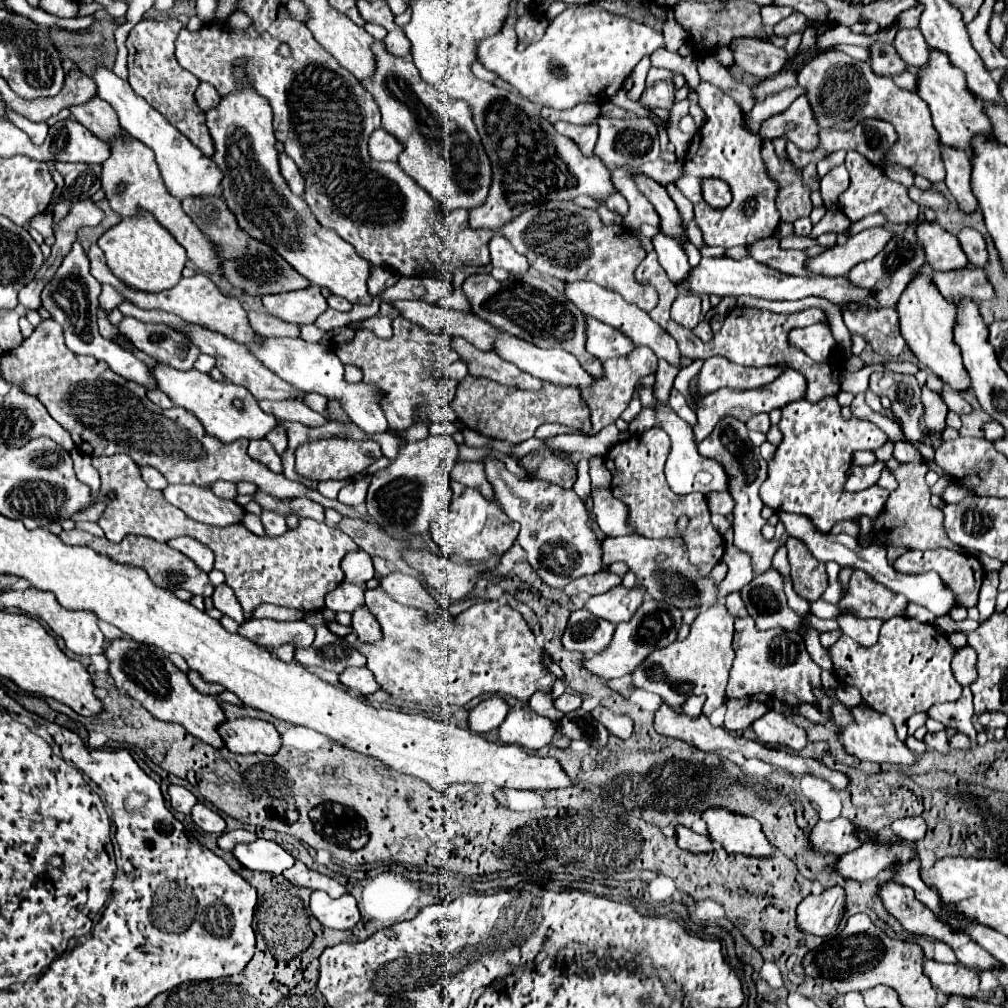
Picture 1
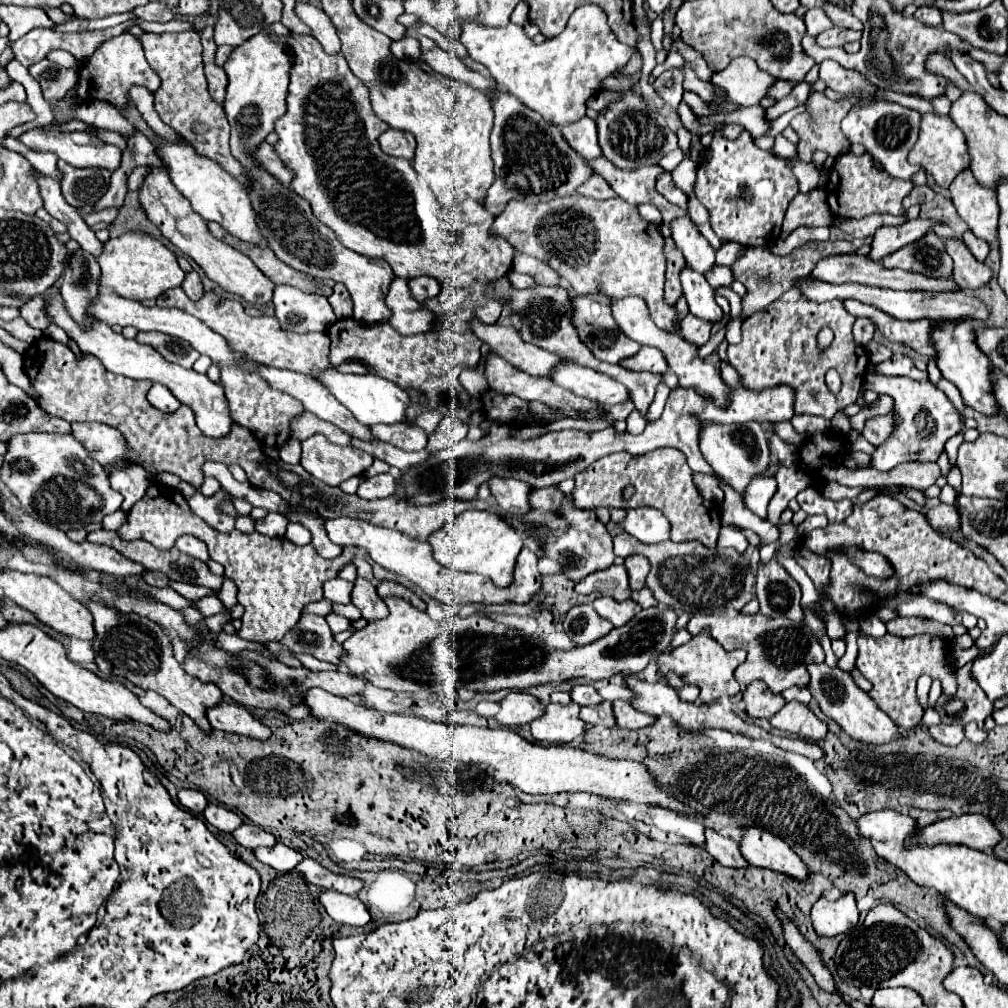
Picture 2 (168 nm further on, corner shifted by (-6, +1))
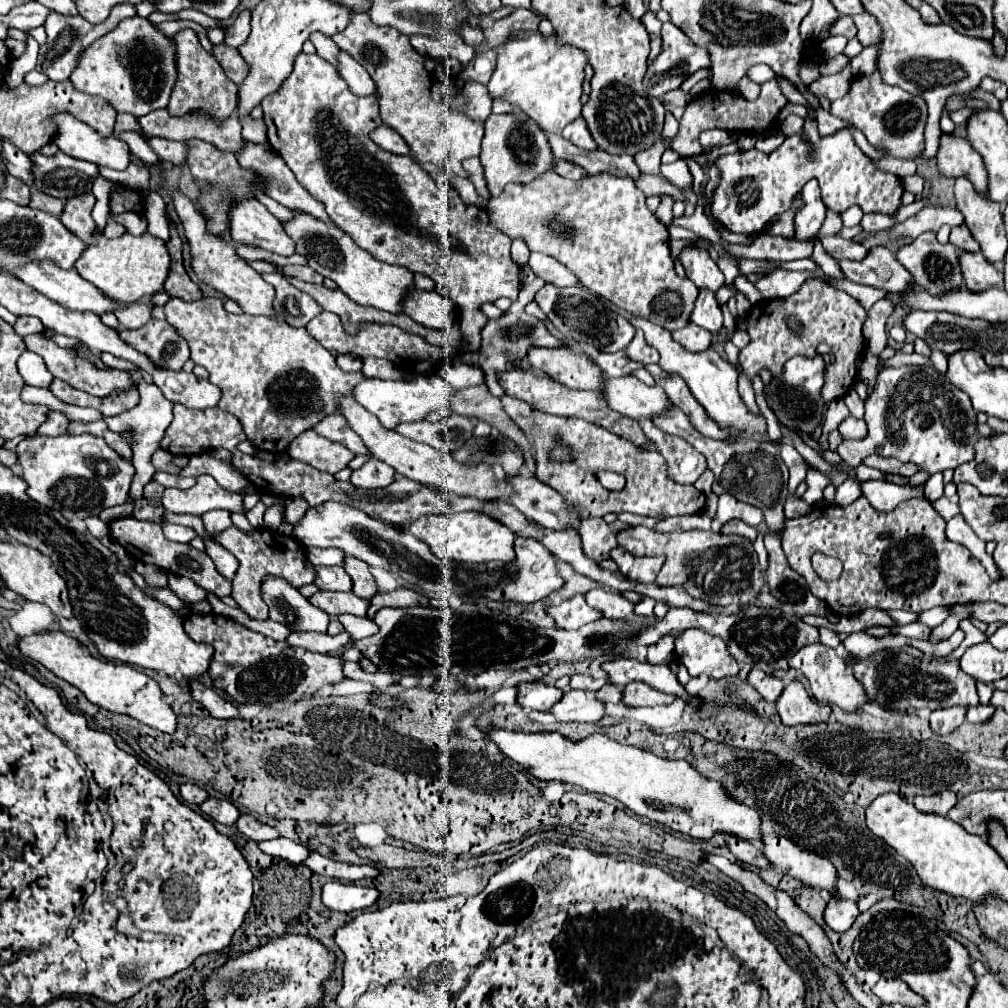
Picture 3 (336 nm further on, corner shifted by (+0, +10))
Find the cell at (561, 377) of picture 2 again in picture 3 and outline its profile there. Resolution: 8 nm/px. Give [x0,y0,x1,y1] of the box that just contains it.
[602,375,668,419]

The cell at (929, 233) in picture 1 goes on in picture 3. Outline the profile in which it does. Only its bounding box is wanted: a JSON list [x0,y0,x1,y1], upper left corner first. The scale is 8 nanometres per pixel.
[960,251,1004,291]

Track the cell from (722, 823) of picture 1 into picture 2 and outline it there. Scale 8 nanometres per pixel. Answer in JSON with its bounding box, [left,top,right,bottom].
[740,828,810,880]

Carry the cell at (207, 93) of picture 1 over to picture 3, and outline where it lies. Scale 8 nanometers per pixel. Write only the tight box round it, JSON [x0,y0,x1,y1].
[212,45,248,83]

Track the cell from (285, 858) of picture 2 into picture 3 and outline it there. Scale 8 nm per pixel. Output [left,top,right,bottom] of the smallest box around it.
[258,837,308,865]

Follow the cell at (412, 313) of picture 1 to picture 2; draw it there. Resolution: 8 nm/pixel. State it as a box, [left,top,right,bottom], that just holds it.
[472,322,564,378]

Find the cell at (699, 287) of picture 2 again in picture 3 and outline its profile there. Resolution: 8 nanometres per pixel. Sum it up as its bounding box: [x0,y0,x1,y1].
[690,289,722,333]

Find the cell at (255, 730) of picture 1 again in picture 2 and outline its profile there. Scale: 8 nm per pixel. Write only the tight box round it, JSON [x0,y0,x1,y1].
[208,702,270,738]

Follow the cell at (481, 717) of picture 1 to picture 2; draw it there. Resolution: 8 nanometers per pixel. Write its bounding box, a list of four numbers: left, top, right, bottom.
[496,692,544,726]

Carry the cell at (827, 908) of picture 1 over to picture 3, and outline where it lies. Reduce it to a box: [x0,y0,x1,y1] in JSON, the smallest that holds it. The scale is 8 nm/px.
[824,897,858,931]

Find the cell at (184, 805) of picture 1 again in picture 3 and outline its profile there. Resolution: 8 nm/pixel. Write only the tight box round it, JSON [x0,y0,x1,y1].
[180,783,208,805]

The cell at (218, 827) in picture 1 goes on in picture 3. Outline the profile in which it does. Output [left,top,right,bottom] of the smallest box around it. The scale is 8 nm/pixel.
[200,797,240,825]

